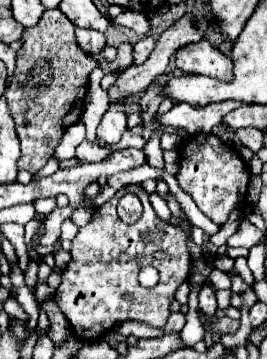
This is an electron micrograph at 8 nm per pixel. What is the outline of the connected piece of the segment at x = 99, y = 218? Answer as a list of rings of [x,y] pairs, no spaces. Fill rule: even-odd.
[[[129,184],[119,190],[109,202],[93,212],[87,226],[79,230],[71,248],[71,262],[63,270],[63,280],[55,292],[55,304],[69,320],[75,338],[87,342],[101,338],[117,324],[127,320],[147,322],[153,328],[163,328],[169,318],[169,304],[181,282],[187,280],[191,270],[191,258],[185,246],[185,236],[179,228],[159,220],[147,192],[141,184]],[[133,192],[143,202],[143,216],[135,224],[125,224],[117,216],[117,202],[123,194]],[[143,266],[159,270],[159,284],[155,288],[143,288],[137,282],[137,274]]]

